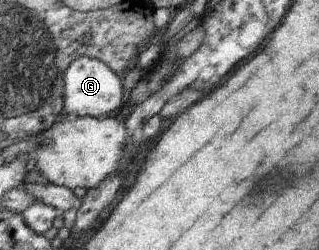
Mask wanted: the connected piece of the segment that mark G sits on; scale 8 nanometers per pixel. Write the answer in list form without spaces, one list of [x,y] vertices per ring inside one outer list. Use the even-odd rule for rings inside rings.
[[[81,57],[66,72],[65,112],[69,116],[101,117],[118,111],[125,99],[122,78],[113,72],[101,59]]]

